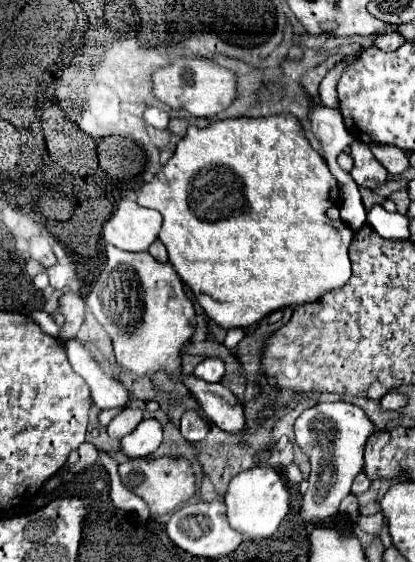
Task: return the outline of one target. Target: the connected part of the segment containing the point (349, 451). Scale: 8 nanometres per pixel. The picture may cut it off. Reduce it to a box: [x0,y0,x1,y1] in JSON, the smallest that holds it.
[294,401,380,523]

